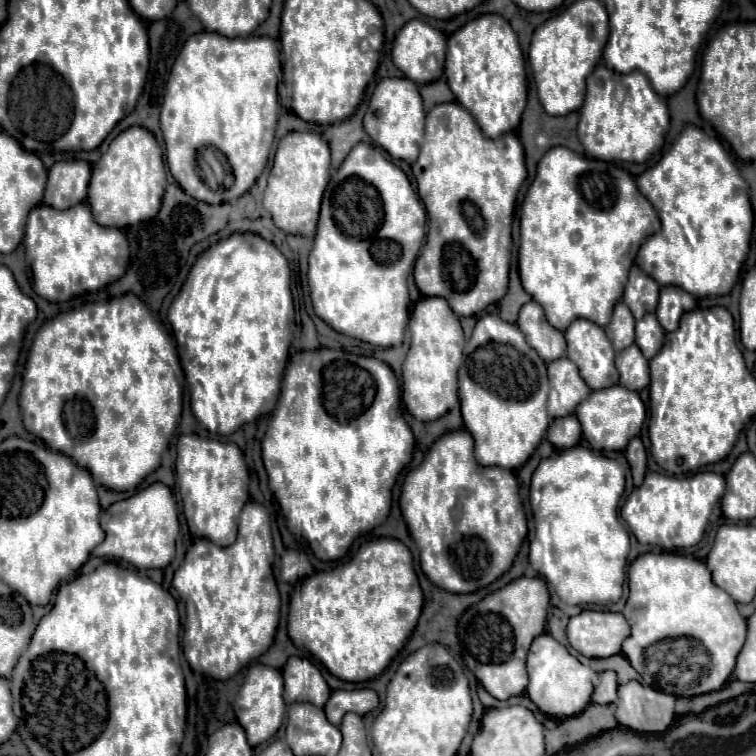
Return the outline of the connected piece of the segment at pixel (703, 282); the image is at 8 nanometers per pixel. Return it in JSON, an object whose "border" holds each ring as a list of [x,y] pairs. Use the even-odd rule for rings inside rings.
{"border":[[[685,126],[661,162],[637,178],[637,186],[659,214],[661,232],[643,242],[635,264],[661,286],[683,286],[683,290],[697,298],[729,294],[739,279],[741,264],[749,252],[754,214],[749,200],[749,186],[719,140],[709,138],[701,128]]]}

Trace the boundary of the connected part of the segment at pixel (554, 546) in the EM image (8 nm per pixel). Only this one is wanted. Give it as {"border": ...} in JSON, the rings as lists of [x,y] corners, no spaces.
{"border":[[[583,446],[545,458],[535,470],[530,487],[535,540],[529,548],[529,564],[545,576],[565,604],[611,606],[621,598],[629,554],[629,534],[617,514],[623,492],[621,464]]]}

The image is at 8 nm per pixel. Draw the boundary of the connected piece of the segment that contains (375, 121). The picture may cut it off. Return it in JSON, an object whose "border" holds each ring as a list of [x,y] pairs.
{"border":[[[383,78],[375,86],[363,126],[377,146],[385,148],[393,158],[413,164],[419,156],[419,146],[425,134],[425,110],[417,84],[409,78]]]}

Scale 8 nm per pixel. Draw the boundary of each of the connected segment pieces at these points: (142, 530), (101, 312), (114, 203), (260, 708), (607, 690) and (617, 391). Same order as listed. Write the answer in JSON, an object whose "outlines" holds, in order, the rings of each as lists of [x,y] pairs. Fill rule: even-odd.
{"outlines":[[[[155,482],[135,496],[115,502],[107,510],[103,510],[101,528],[107,536],[93,550],[95,556],[121,558],[139,570],[167,568],[169,562],[175,558],[175,538],[179,534],[177,504],[171,490],[161,482]]],[[[125,294],[119,298],[111,298],[107,302],[84,304],[47,320],[39,328],[39,332],[35,334],[33,346],[31,346],[29,356],[27,356],[27,366],[25,366],[25,374],[23,374],[23,388],[21,388],[21,396],[19,396],[23,424],[25,424],[27,432],[45,440],[47,446],[51,446],[53,450],[59,450],[61,454],[67,454],[79,466],[87,468],[97,484],[101,484],[109,490],[115,490],[115,492],[133,490],[143,482],[145,476],[149,476],[151,472],[155,472],[159,468],[161,454],[169,446],[169,440],[173,438],[173,432],[175,432],[177,422],[181,418],[181,388],[179,388],[175,373],[183,373],[183,370],[173,339],[163,328],[163,324],[151,314],[151,310],[135,294]]],[[[131,126],[109,144],[107,152],[93,166],[87,202],[91,206],[95,222],[99,222],[101,226],[125,228],[139,224],[147,218],[153,218],[161,208],[163,192],[165,192],[163,152],[149,130],[141,126]]],[[[253,664],[247,672],[247,678],[245,678],[235,702],[233,702],[233,712],[237,716],[237,722],[243,726],[245,734],[247,734],[247,742],[251,746],[259,746],[259,744],[267,742],[269,738],[273,738],[285,716],[281,672],[275,668],[263,666],[263,664]]],[[[607,670],[601,674],[601,682],[593,692],[593,702],[595,704],[611,704],[617,700],[617,674]]],[[[611,386],[611,388],[591,392],[589,398],[585,398],[579,404],[579,410],[575,414],[581,422],[583,438],[597,452],[625,450],[629,440],[641,432],[641,426],[645,422],[645,406],[643,406],[639,394],[633,390],[627,390],[623,386]]]]}

